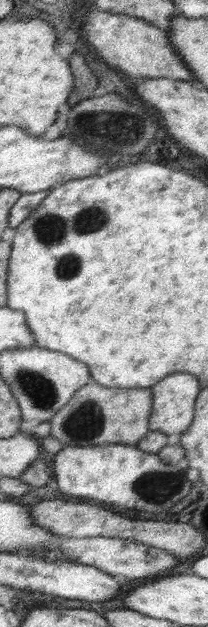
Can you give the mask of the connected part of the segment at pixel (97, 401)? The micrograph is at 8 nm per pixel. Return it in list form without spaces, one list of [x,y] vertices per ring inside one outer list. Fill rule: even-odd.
[[[91,381],[89,388],[81,387],[81,392],[72,397],[73,404],[62,408],[57,420],[48,420],[51,423],[50,436],[65,447],[100,447],[103,444],[136,447],[150,431],[148,422],[153,400],[150,388],[109,388]]]

